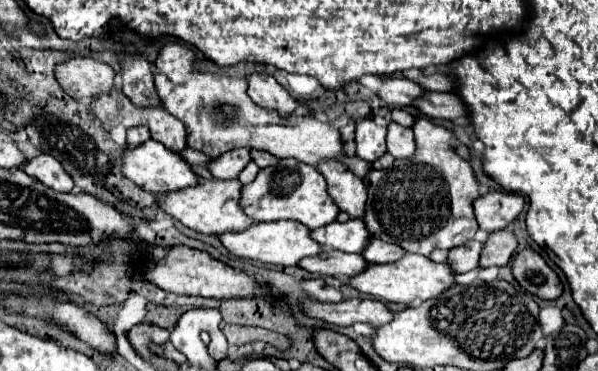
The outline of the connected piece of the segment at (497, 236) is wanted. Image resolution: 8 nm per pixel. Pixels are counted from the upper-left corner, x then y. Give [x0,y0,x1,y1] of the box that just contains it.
[479,230,517,266]

